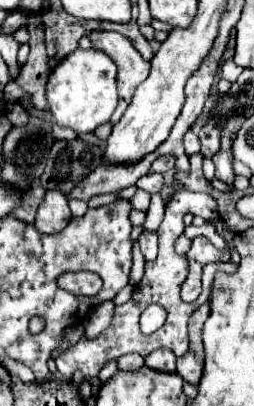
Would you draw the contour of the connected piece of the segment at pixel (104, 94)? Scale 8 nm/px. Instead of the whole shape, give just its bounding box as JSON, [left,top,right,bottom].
[46,49,116,133]

